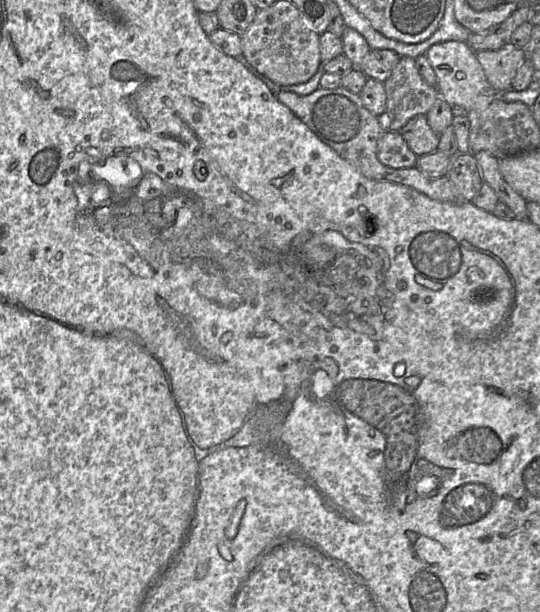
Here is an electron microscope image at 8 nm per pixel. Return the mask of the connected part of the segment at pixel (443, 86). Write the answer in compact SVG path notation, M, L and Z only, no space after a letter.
M446 41L437 43L432 45L425 55L436 74L438 95L455 112L483 109L499 94L488 83L484 70L476 58L476 52L466 42Z

